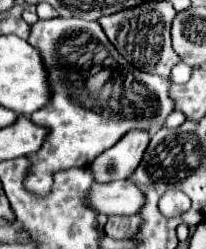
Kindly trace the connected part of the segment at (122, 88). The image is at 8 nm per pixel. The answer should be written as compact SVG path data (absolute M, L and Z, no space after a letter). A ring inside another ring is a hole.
M52 18L52 20L38 20L32 26L28 42L36 46L44 58L50 86L54 90L52 104L46 108L34 112L30 118L34 124L44 126L48 130L48 136L44 140L44 146L28 156L32 160L32 168L26 176L26 188L34 194L48 194L52 188L52 174L58 170L66 170L72 166L90 166L96 156L100 156L104 150L114 146L126 132L130 130L148 130L156 132L164 126L166 118L174 110L174 100L168 94L170 78L158 78L154 74L140 72L134 66L128 66L128 62L118 54L118 50L110 44L104 30L98 22L86 22L80 18ZM96 86L96 92L84 92L84 88Z

